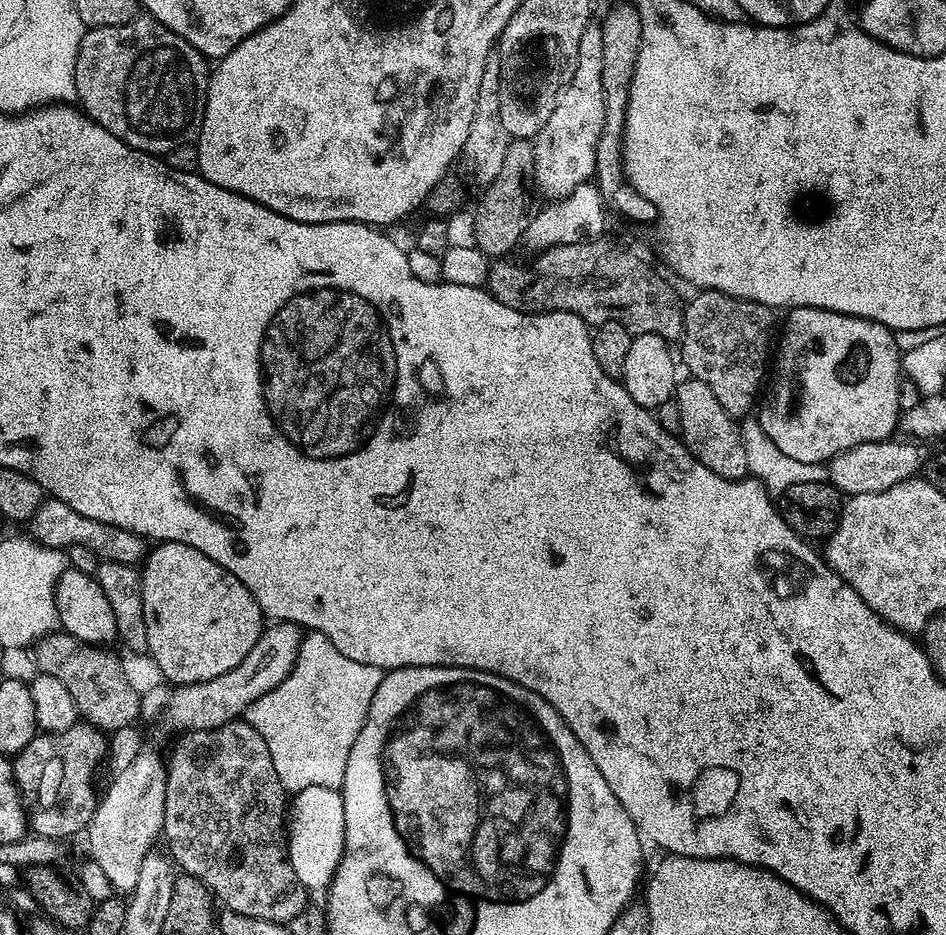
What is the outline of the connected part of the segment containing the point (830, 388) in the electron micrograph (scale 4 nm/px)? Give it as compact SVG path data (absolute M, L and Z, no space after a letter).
M793 308L787 316L784 337L778 340L780 357L774 360L774 368L780 371L772 388L776 401L758 412L760 425L770 442L774 442L782 454L798 462L824 464L854 446L889 439L902 416L898 402L902 348L896 345L897 337L892 329L861 316L847 316L821 308Z

